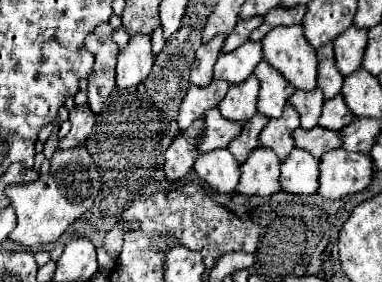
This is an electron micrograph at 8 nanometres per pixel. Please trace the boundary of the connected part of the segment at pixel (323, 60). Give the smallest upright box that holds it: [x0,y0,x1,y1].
[317,43,343,99]

